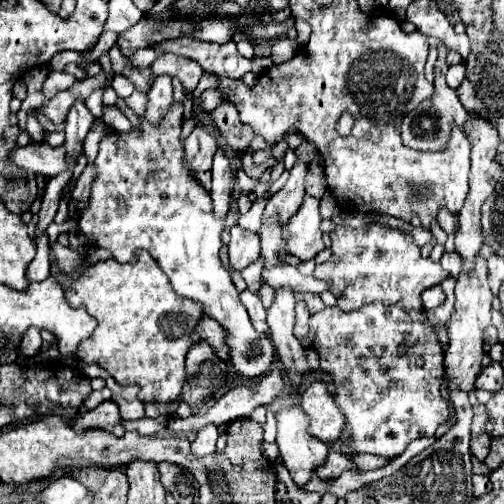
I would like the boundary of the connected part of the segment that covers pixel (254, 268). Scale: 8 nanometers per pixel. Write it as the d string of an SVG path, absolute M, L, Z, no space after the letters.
M260 256L257 261L252 263L252 265L249 265L241 271L241 275L247 284L247 289L252 291L255 295L258 294L258 289L260 289L263 268L264 262L262 261L262 256Z

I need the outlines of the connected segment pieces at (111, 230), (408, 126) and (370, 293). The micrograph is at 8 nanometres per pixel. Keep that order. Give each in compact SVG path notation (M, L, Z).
M134 89L134 93L126 99L126 105L138 115L140 127L132 127L130 131L110 131L100 141L100 151L94 161L96 167L96 179L92 181L92 197L86 203L86 209L82 211L78 225L88 225L88 229L82 229L82 233L100 249L106 249L112 253L112 257L118 263L132 263L138 255L138 251L148 251L160 265L160 269L168 275L174 291L180 297L188 297L192 301L198 301L204 305L204 313L212 319L216 319L226 329L226 345L230 347L230 359L236 367L236 371L246 379L256 379L262 373L266 373L272 367L274 361L274 345L268 341L264 333L258 333L250 317L246 313L246 307L240 301L240 293L232 283L230 273L224 269L220 261L220 233L224 231L224 219L216 219L212 211L212 199L210 193L200 185L200 181L190 171L190 165L186 161L184 153L184 141L182 141L182 121L184 121L184 107L182 103L172 103L166 115L158 121L158 125L146 121L146 105L148 105L148 93Z
M440 41L440 45L438 45L438 61L436 61L436 69L434 69L434 73L436 73L436 79L434 79L436 91L434 91L434 95L430 99L430 109L426 109L426 117L404 117L404 121L402 121L402 141L404 141L404 145L408 145L412 149L420 149L420 151L444 149L444 145L448 141L448 133L450 133L450 123L456 121L462 127L462 123L468 117L468 111L462 107L456 91L446 85L446 71L448 71L446 55L448 55L448 49Z
M370 223L358 229L336 225L330 239L332 257L326 263L316 265L314 275L328 281L330 291L338 299L338 307L342 311L356 311L372 301L382 301L384 305L402 301L406 311L420 311L422 291L448 279L448 271L442 269L440 261L422 257L414 237L402 229L386 227L382 223Z

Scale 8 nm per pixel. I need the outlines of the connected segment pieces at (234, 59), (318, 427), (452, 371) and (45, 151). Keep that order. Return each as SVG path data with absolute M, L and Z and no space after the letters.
M178 37L178 39L162 41L162 43L152 43L152 47L174 53L174 55L190 57L198 61L204 71L216 73L220 77L230 77L230 79L240 79L244 73L248 72L259 75L273 65L270 57L254 57L254 59L242 57L234 41L220 45L220 43L198 41L194 37Z
M312 381L302 393L302 409L310 417L308 433L322 439L324 443L332 443L340 437L340 431L346 423L344 413L332 399L326 381Z
M484 241L484 247L472 261L464 261L462 273L456 281L456 303L454 313L448 325L448 349L444 353L446 373L450 377L448 389L462 389L472 391L474 379L480 373L480 359L484 355L484 339L482 331L490 325L490 311L492 311L492 291L488 285L488 265L486 259L492 255L492 247Z
M32 143L26 147L16 147L10 153L10 163L18 169L40 173L44 177L54 177L68 165L64 161L64 147L50 147L46 143Z

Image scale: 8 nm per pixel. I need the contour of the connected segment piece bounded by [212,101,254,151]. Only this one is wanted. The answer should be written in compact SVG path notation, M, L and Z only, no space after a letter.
M224 101L220 107L216 107L212 111L212 117L214 117L214 123L216 123L220 135L226 137L226 141L232 149L244 151L250 145L250 141L254 137L254 129L240 121L240 115L232 103Z

